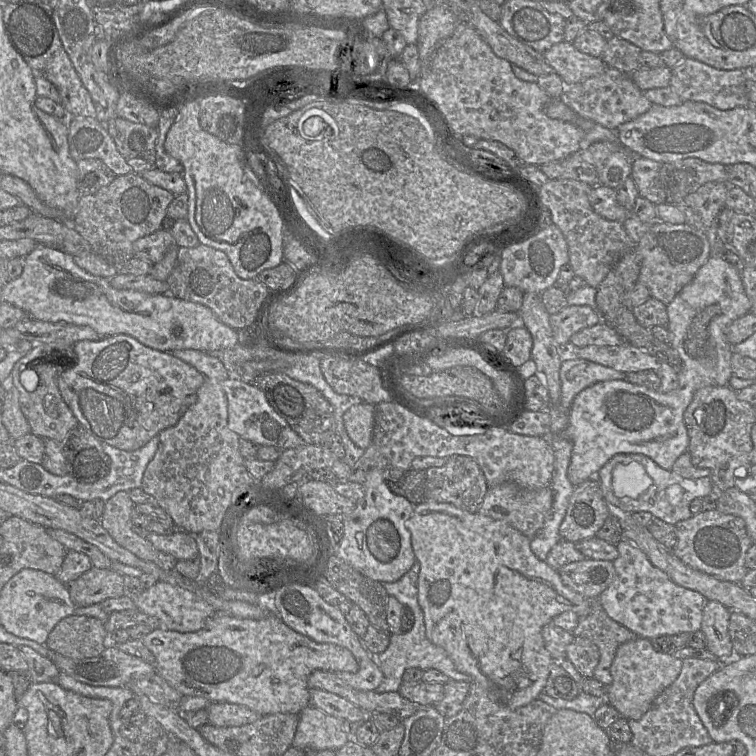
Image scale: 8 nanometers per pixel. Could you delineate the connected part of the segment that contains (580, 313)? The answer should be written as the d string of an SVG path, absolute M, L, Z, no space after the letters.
M568 305L560 312L550 315L549 322L557 345L569 345L573 334L602 321L597 310L587 305Z

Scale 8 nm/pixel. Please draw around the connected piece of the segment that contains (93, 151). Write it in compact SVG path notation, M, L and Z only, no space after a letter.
M67 117L67 125L69 151L76 162L96 158L102 160L116 176L133 172L117 150L106 125L87 117Z

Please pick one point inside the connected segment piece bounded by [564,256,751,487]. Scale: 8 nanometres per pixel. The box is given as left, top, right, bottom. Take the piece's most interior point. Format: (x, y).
(612, 417)

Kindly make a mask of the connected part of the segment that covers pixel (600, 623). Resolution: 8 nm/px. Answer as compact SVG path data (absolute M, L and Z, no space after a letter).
M599 598L590 600L590 613L579 617L579 622L571 632L574 637L591 640L599 649L600 660L594 671L594 678L610 686L613 678L610 667L618 647L635 640L638 636L628 628L611 619L603 609Z

